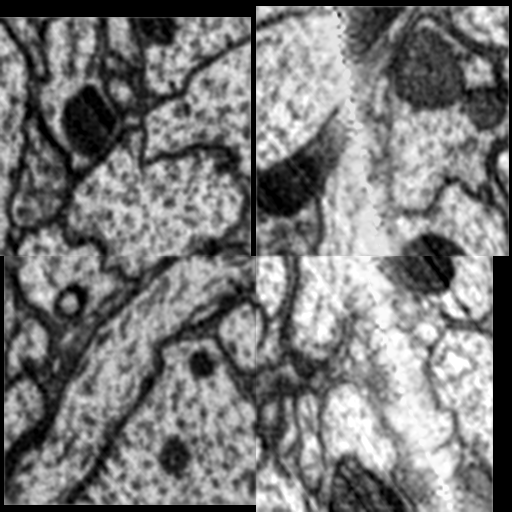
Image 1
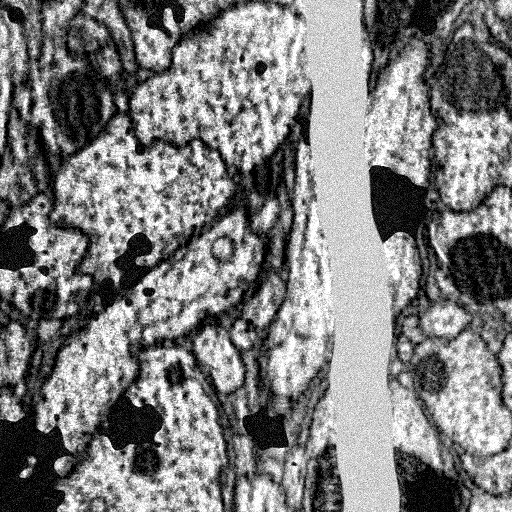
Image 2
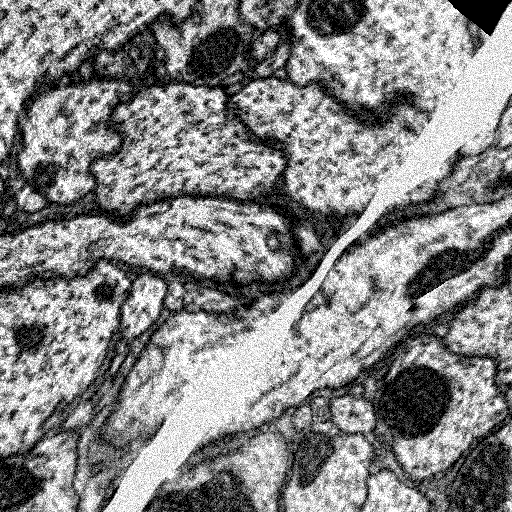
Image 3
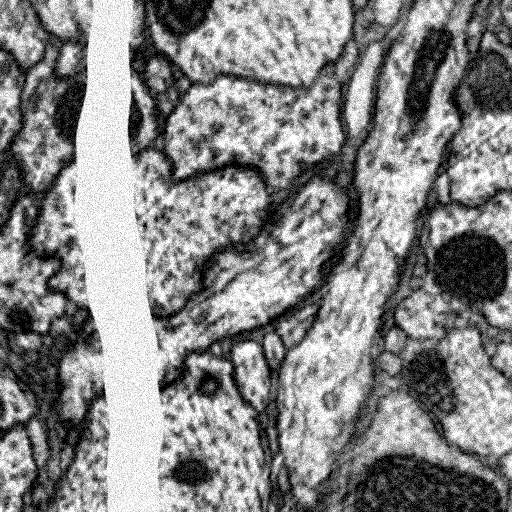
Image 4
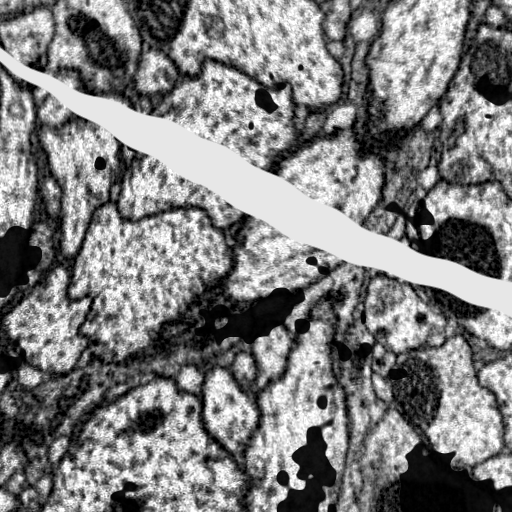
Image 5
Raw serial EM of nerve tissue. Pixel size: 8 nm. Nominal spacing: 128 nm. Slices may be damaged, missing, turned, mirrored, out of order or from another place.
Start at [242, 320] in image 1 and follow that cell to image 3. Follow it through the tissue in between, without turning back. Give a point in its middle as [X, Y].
[141, 309]

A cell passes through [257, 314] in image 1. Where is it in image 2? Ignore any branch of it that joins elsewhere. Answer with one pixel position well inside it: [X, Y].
[244, 336]

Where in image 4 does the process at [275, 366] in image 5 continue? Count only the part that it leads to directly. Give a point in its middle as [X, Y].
[293, 328]

